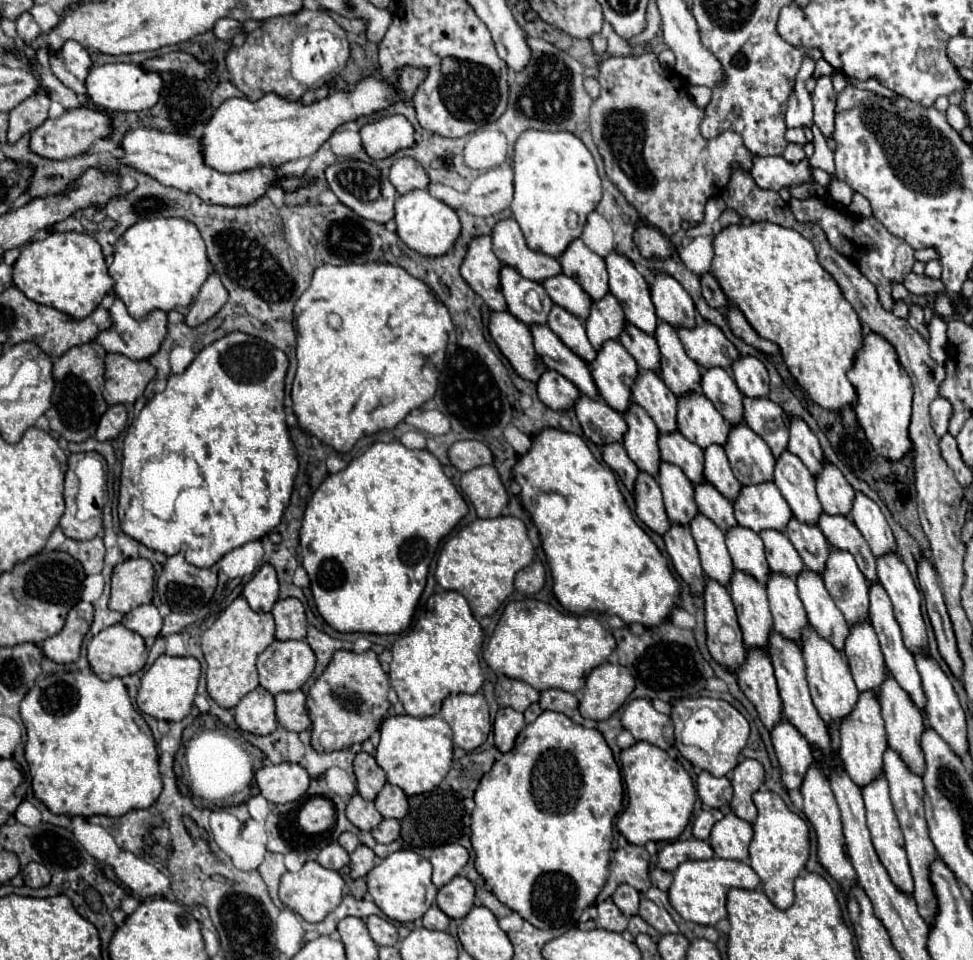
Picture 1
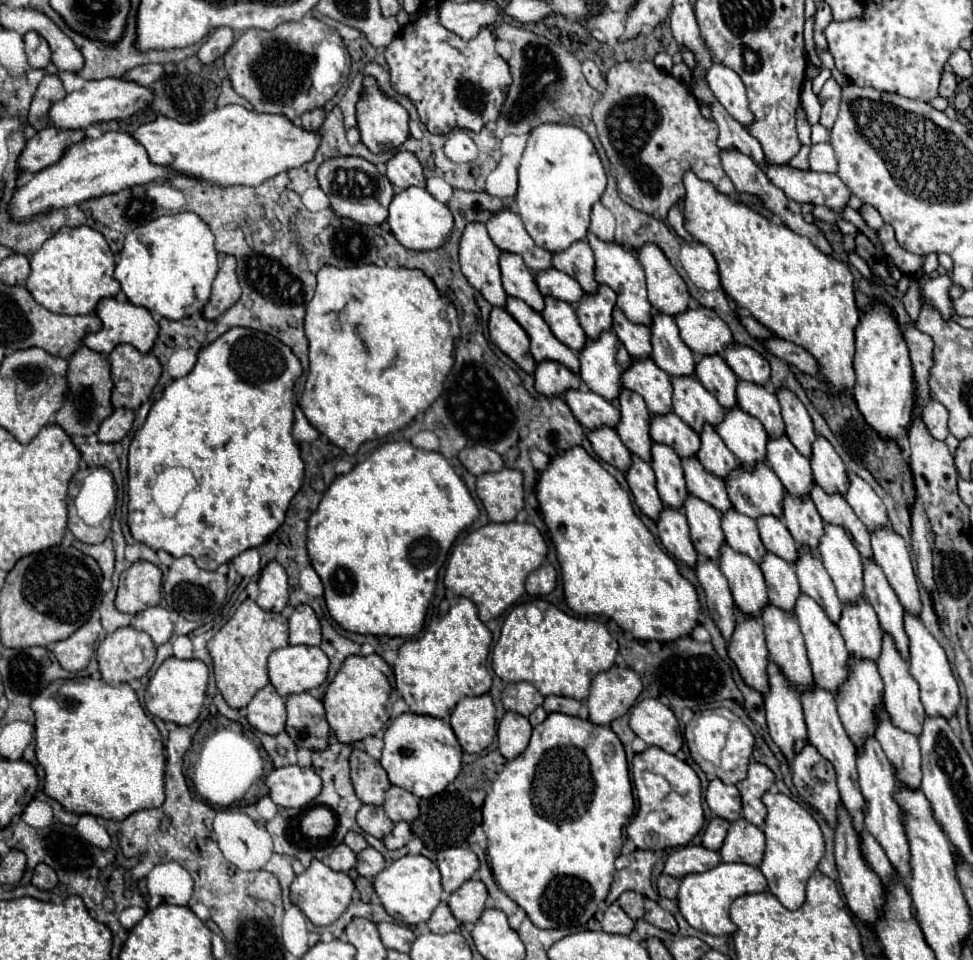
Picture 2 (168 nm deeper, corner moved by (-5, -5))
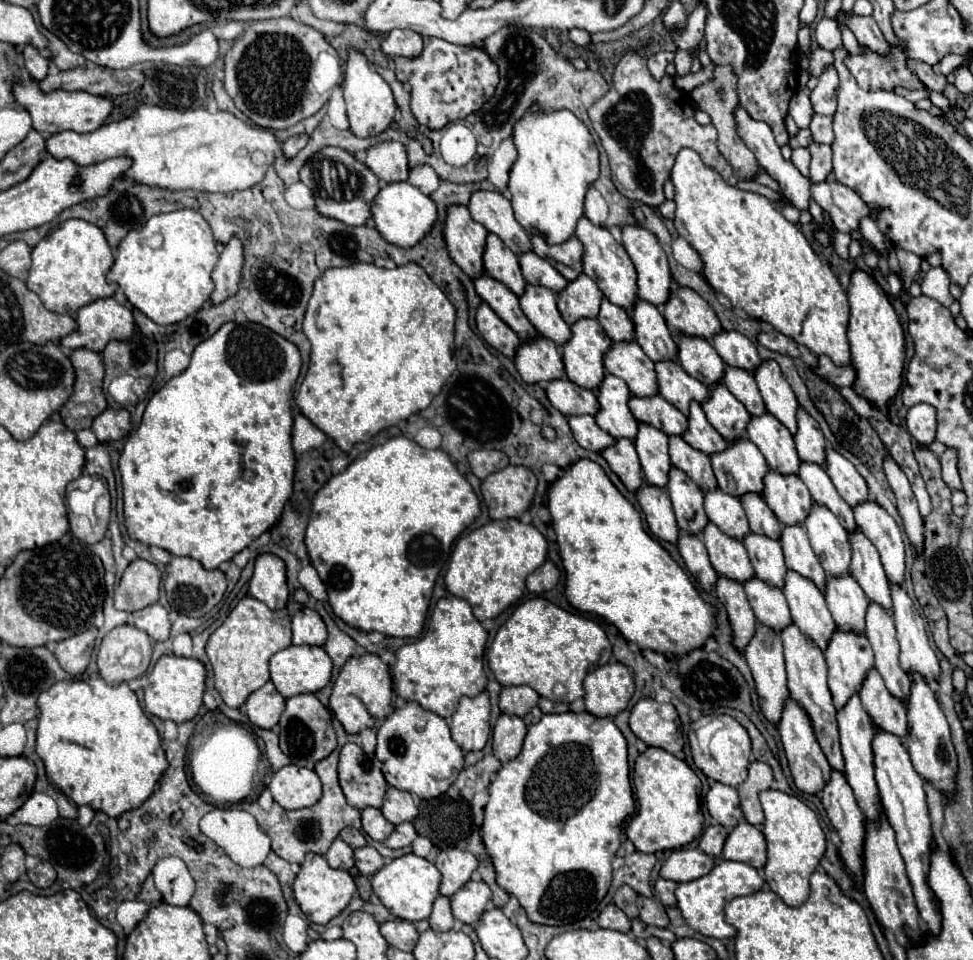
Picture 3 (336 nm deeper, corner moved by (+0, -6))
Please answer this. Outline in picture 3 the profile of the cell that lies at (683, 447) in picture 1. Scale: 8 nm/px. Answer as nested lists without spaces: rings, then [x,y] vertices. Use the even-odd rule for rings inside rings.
[[[633,396],[629,400],[629,408],[639,422],[659,428],[667,436],[683,436],[687,432],[687,418],[661,396],[651,398]]]

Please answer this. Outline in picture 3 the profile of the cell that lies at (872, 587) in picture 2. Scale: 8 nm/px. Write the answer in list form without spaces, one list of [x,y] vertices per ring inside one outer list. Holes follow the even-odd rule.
[[[861,530],[849,534],[853,560],[851,560],[851,576],[859,582],[863,592],[867,594],[869,602],[879,604],[889,614],[891,610],[891,588],[889,580],[883,572],[877,548],[863,536]]]

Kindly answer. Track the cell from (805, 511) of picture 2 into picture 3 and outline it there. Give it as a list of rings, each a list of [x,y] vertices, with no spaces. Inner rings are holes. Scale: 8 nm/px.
[[[777,472],[765,476],[763,498],[785,526],[801,526],[813,506],[811,494],[799,476],[779,476]]]

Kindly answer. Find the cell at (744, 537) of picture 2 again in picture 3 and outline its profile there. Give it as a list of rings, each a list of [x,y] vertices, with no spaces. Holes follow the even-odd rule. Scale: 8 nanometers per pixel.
[[[719,488],[705,494],[705,512],[723,534],[735,540],[743,540],[751,532],[741,502],[735,496],[719,492]]]

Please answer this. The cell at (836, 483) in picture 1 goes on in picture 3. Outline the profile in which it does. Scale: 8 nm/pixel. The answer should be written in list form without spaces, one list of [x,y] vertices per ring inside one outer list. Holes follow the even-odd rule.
[[[799,408],[797,424],[799,424],[799,430],[795,434],[795,446],[797,446],[799,458],[803,462],[823,466],[825,464],[825,438],[823,438],[819,424],[803,408]]]

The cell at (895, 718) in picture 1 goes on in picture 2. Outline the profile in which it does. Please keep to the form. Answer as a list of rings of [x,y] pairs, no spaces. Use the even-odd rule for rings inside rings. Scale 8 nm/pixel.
[[[888,633],[882,635],[882,651],[880,651],[876,665],[884,679],[884,705],[886,705],[886,711],[890,713],[892,723],[908,733],[920,735],[920,723],[924,723],[924,717],[926,717],[924,705],[920,703],[920,693],[918,693],[916,681],[908,675],[908,661],[902,659],[900,651],[894,645],[894,639]]]

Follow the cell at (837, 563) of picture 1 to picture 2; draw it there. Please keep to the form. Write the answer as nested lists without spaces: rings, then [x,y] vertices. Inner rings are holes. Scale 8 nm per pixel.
[[[824,523],[824,535],[818,543],[818,555],[836,585],[840,601],[856,601],[864,589],[862,557],[840,525]]]

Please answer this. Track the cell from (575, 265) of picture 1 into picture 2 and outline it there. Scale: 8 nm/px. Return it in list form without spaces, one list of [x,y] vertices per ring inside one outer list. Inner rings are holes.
[[[584,239],[572,243],[560,253],[554,253],[552,265],[558,271],[564,271],[574,277],[586,293],[594,293],[598,289],[598,283],[594,279],[594,251]]]

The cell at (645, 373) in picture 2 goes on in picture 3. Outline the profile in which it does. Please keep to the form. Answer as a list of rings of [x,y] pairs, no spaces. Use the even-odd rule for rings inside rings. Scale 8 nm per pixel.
[[[635,340],[631,342],[615,342],[605,356],[605,370],[629,386],[633,396],[647,398],[657,394],[657,374],[655,364],[649,356],[639,348]]]

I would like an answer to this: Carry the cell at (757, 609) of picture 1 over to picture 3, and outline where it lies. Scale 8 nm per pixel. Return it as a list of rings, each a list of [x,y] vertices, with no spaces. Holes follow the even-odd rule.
[[[707,524],[703,530],[703,544],[709,550],[709,560],[719,576],[727,580],[735,580],[739,584],[745,584],[755,576],[753,566],[749,562],[747,550],[739,540],[733,540],[725,536],[715,524]]]

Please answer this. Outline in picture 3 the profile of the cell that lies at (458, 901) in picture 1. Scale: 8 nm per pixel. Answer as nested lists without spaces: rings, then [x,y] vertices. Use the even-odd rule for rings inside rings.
[[[469,880],[449,900],[451,900],[451,912],[453,912],[453,916],[457,920],[473,926],[481,918],[487,900],[491,900],[491,890],[489,890],[489,886],[485,882],[473,882],[473,880]]]

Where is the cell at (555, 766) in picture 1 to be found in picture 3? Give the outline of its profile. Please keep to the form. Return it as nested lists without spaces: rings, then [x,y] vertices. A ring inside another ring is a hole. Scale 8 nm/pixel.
[[[565,712],[565,714],[545,714],[537,724],[533,724],[525,736],[523,750],[521,754],[503,764],[503,768],[495,774],[495,780],[489,784],[489,802],[485,806],[485,818],[481,826],[481,836],[483,844],[487,848],[487,854],[491,856],[491,862],[495,866],[497,874],[497,884],[511,896],[519,900],[523,910],[527,912],[527,918],[535,924],[545,924],[545,926],[565,926],[583,920],[593,912],[593,906],[605,898],[609,884],[611,884],[611,860],[615,858],[615,852],[621,844],[621,828],[623,822],[635,812],[635,802],[633,802],[633,792],[631,792],[631,782],[629,782],[629,764],[627,764],[627,742],[619,728],[613,724],[611,718],[595,718],[589,712]]]

